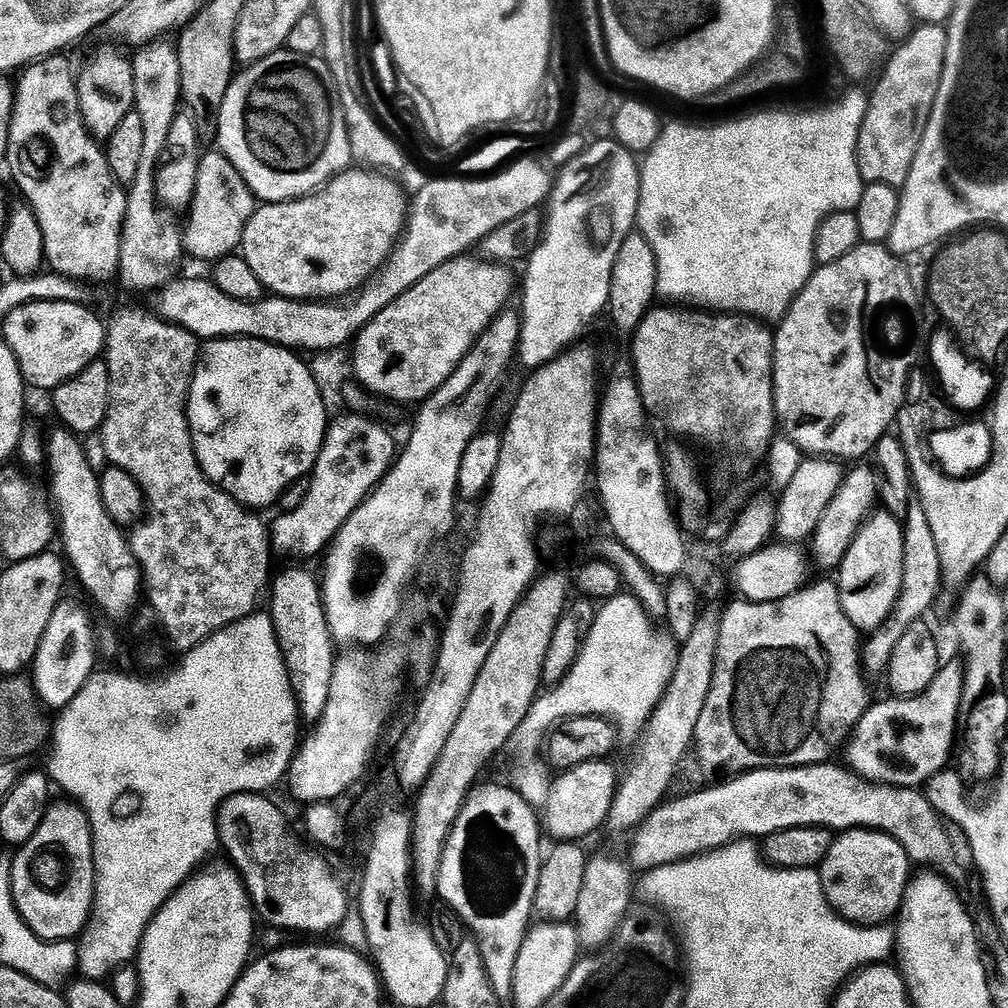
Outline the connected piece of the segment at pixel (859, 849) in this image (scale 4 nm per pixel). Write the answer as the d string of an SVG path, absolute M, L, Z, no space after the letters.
M871 828L841 831L833 839L826 858L818 866L824 897L828 899L836 915L843 916L849 924L887 925L893 919L894 904L888 901L892 888L888 885L884 864L904 864L907 860L910 860L910 853L886 832L873 832Z

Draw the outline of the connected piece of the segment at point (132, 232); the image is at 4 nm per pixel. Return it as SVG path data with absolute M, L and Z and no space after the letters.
M158 38L132 56L132 83L138 104L136 114L142 118L144 136L136 160L136 172L126 194L127 210L124 212L123 238L120 240L118 284L128 292L148 292L163 287L170 277L167 268L158 262L156 252L181 253L184 249L183 223L164 212L166 210L160 208L156 197L159 167L164 152L169 149L169 134L182 97L179 52L177 45L167 40Z

